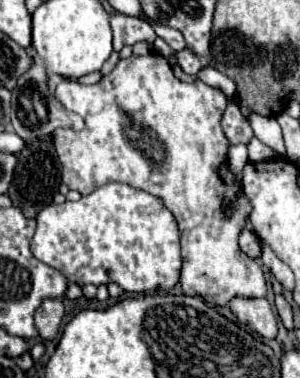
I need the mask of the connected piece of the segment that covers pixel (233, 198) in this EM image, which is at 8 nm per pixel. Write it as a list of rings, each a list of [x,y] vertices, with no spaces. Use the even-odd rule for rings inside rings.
[[[152,52],[148,56],[130,56],[120,60],[110,74],[92,86],[64,78],[58,84],[54,96],[66,110],[80,114],[86,122],[80,132],[66,128],[56,128],[52,132],[52,142],[62,162],[62,182],[68,188],[78,190],[80,194],[90,194],[108,182],[122,182],[158,196],[174,214],[180,228],[180,284],[184,294],[198,294],[208,304],[218,306],[228,304],[234,296],[266,296],[266,280],[262,268],[252,258],[248,258],[238,244],[252,204],[242,192],[240,178],[236,178],[228,164],[230,142],[220,128],[220,114],[224,112],[228,98],[222,92],[206,86],[200,80],[180,82],[172,74],[168,60],[162,54]],[[226,210],[232,210],[232,216],[226,216]]]

